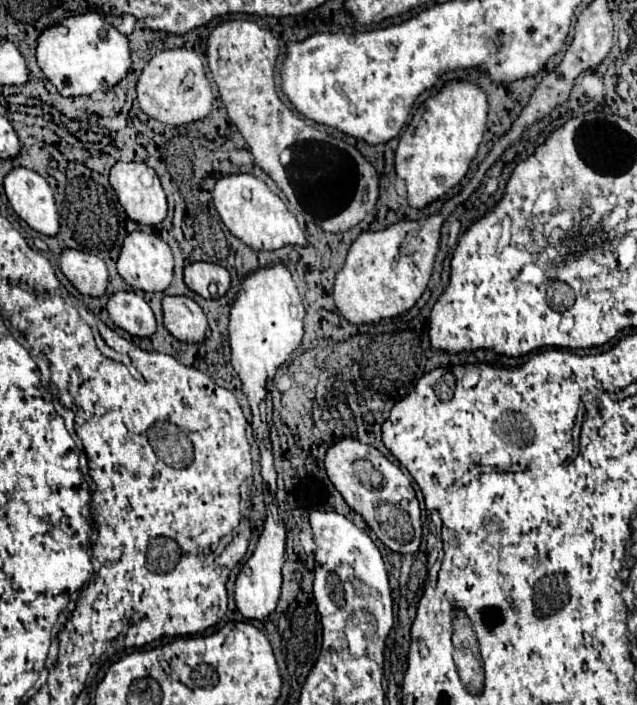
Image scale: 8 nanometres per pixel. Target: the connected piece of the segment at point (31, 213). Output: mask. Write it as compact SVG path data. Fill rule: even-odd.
M14 167L4 177L4 193L12 209L36 231L56 235L60 231L54 193L44 177L26 167Z

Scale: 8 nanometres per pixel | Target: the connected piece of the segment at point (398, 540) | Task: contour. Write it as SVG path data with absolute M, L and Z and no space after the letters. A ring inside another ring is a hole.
M342 437L336 443L332 443L326 451L324 457L324 467L328 479L334 483L334 487L340 491L348 507L352 507L356 513L364 517L368 527L378 535L378 539L390 547L396 553L402 555L412 555L420 547L422 539L422 521L420 521L420 505L416 499L416 493L410 485L410 479L400 471L398 465L388 461L376 447L360 443L352 437ZM358 459L372 461L372 467L378 469L384 477L384 487L382 489L366 489L360 481L360 477L354 471L354 463Z

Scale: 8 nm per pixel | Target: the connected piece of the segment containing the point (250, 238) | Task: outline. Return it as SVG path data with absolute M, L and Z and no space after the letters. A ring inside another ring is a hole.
M230 173L216 181L212 189L216 211L232 235L242 239L252 249L280 249L284 245L306 245L306 233L300 229L296 217L288 211L286 203L266 185L250 173Z

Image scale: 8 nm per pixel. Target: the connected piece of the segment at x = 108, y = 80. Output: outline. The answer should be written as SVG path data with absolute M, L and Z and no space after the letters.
M84 13L84 15L74 15L68 19L62 19L58 25L48 27L48 31L40 33L40 39L36 39L36 61L42 73L50 83L56 85L56 89L68 97L68 95L92 95L96 91L106 93L112 89L120 79L126 77L130 71L132 59L130 59L130 47L128 39L114 29L110 23L106 23L98 13Z

